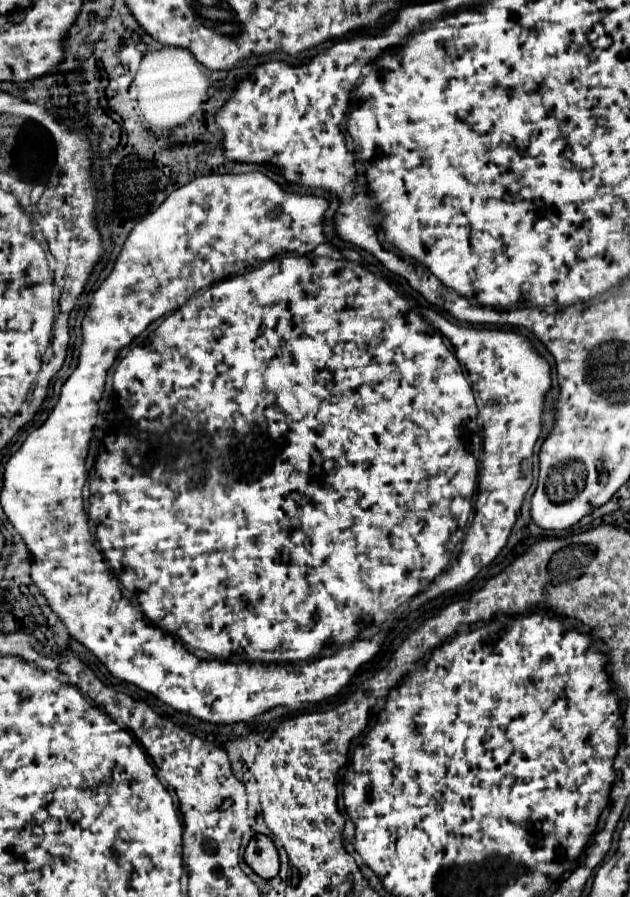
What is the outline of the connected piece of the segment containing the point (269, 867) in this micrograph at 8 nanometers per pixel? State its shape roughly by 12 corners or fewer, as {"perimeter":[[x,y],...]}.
{"perimeter":[[265,834],[253,836],[245,862],[269,880],[279,874],[279,854]]}

